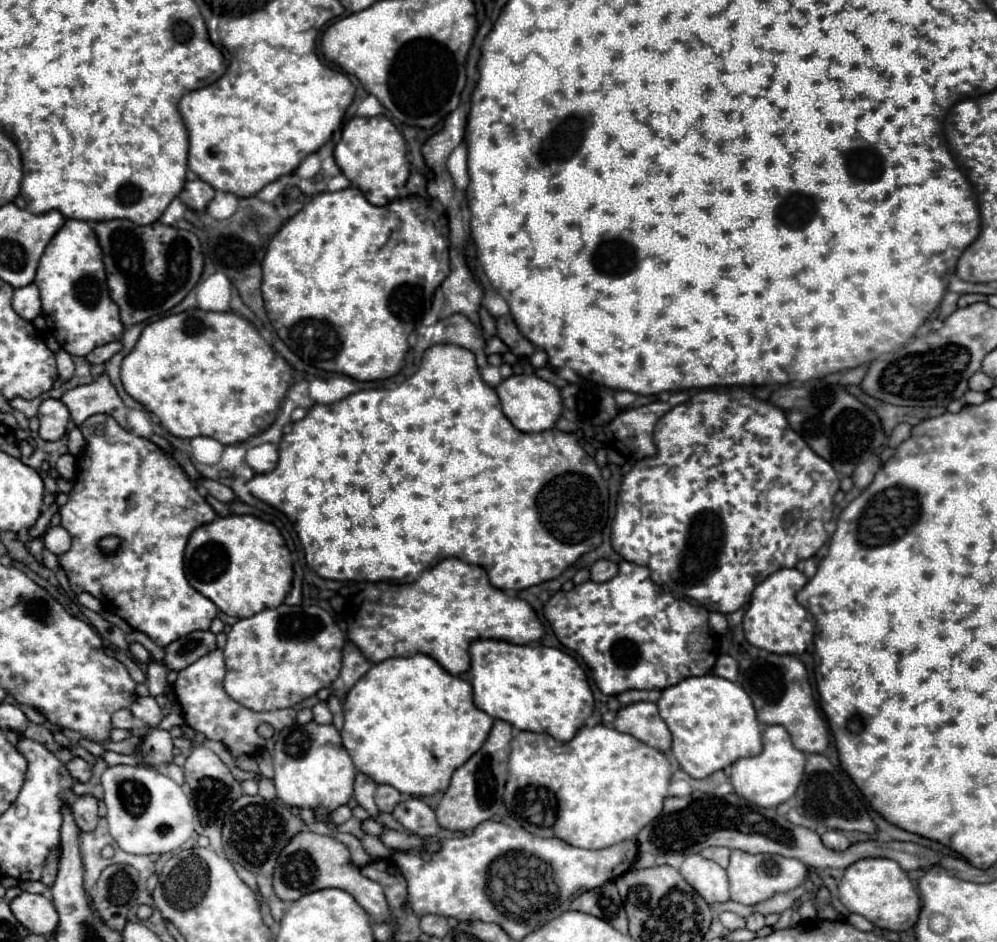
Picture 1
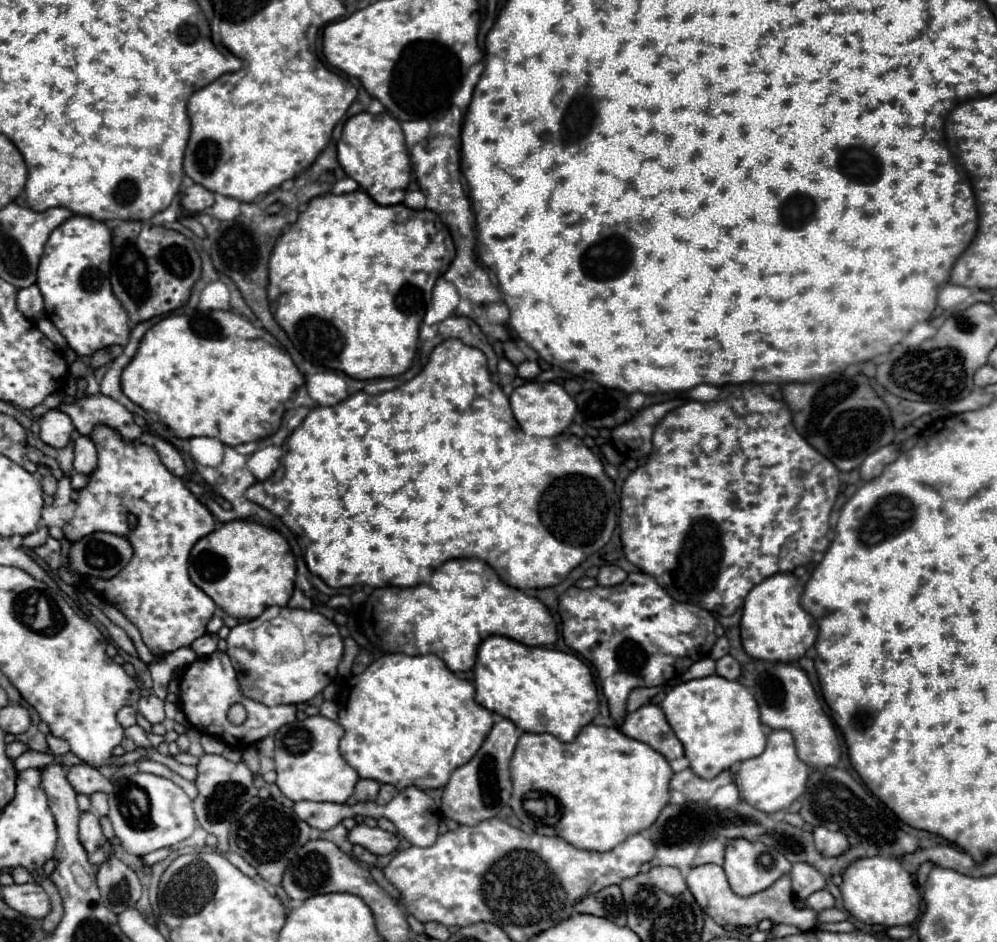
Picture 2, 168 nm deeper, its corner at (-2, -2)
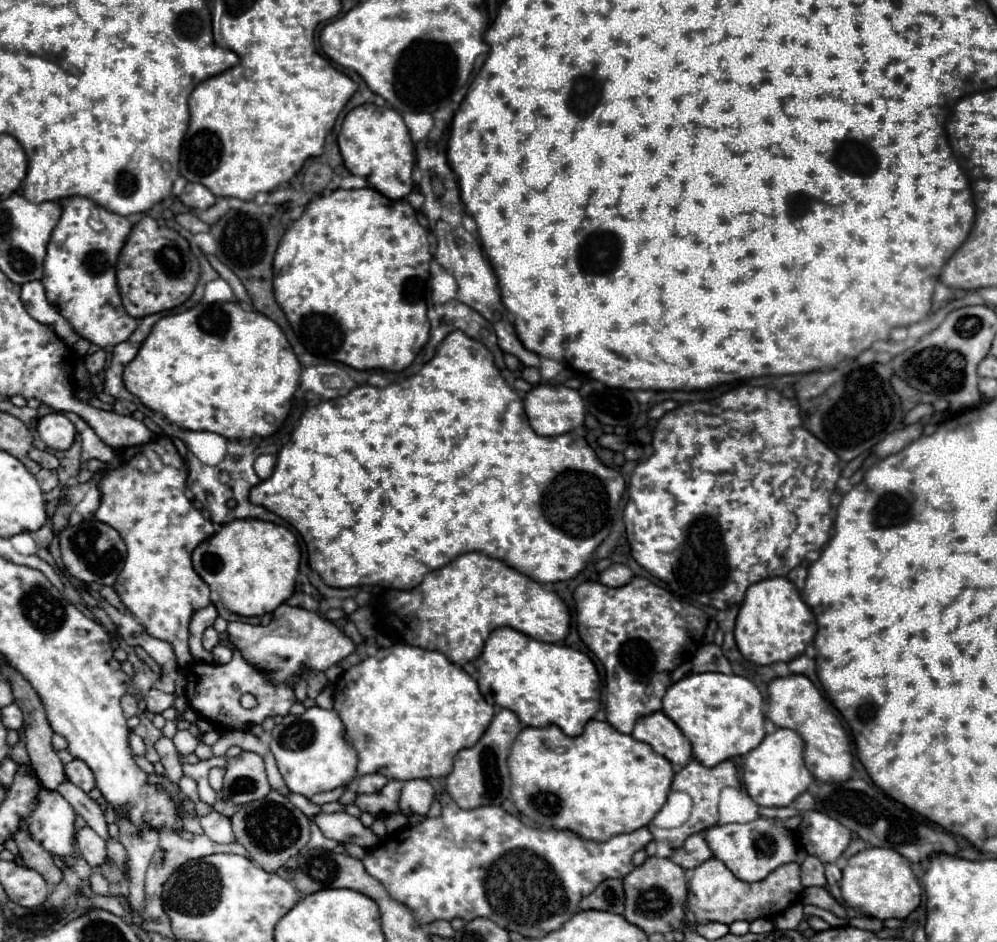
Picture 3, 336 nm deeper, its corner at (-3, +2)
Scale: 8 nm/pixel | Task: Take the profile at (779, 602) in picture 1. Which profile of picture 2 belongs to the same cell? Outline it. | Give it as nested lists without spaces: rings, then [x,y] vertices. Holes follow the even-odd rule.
[[[777,573],[755,585],[743,605],[741,641],[747,655],[765,661],[795,663],[815,643],[819,627],[815,619],[799,605],[803,585],[793,573]]]

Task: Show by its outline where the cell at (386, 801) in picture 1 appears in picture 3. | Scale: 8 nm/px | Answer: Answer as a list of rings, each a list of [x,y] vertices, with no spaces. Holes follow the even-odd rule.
[[[390,779],[388,785],[378,791],[378,793],[372,793],[372,795],[356,795],[356,801],[354,805],[360,809],[360,811],[366,811],[366,813],[372,813],[372,815],[384,815],[384,813],[398,813],[400,807],[398,807],[398,799],[400,799],[400,791],[402,791],[402,781],[396,781],[396,779]]]

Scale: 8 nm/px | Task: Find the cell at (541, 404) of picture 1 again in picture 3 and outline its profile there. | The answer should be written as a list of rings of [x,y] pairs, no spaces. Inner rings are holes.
[[[536,385],[524,399],[524,409],[538,435],[562,435],[584,423],[584,401],[566,385]]]

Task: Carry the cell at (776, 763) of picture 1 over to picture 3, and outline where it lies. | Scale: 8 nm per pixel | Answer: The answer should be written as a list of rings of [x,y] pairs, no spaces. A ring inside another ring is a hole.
[[[778,729],[744,757],[742,783],[754,803],[762,807],[786,807],[812,783],[812,773],[804,765],[804,741],[792,729]]]

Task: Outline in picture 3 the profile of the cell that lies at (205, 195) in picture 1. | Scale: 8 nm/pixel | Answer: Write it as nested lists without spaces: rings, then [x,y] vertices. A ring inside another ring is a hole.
[[[188,183],[180,195],[180,201],[188,209],[208,209],[212,203],[216,203],[216,197],[202,183]]]

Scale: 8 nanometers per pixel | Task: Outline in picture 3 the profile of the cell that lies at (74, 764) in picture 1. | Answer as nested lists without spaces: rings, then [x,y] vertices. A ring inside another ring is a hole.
[[[80,759],[70,761],[68,765],[64,765],[64,773],[66,773],[66,777],[68,777],[74,785],[78,785],[82,791],[94,789],[94,775],[92,775],[92,771],[86,767],[84,761],[80,761]]]

